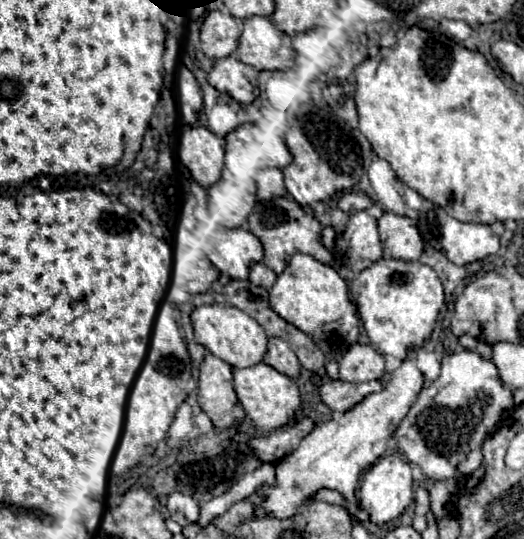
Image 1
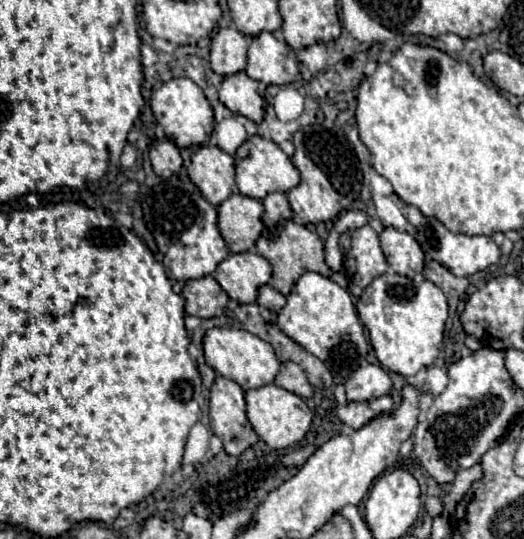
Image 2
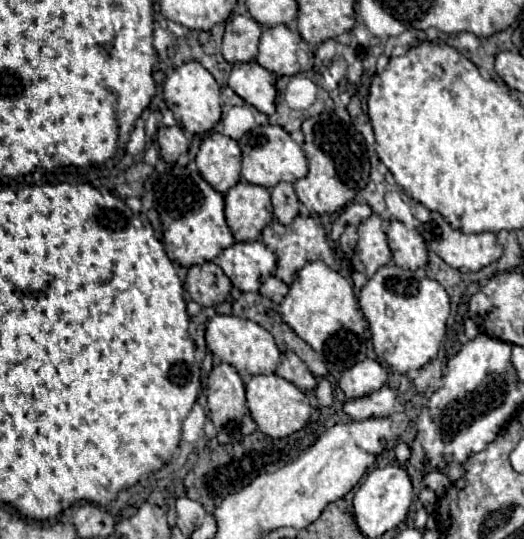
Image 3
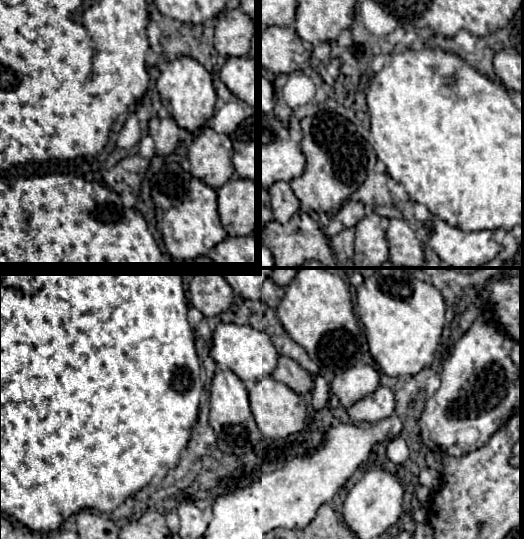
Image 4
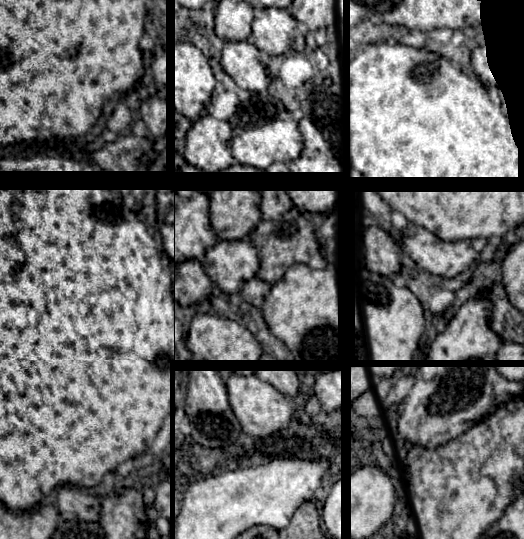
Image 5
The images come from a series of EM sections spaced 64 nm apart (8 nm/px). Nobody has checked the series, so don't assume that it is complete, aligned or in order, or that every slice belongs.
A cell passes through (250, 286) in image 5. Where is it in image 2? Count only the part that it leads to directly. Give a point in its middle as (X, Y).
(268, 298)

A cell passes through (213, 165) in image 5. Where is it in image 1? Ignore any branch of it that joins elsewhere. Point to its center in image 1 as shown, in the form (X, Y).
(201, 152)

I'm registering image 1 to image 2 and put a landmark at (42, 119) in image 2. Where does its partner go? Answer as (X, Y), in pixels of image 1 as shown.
(58, 103)

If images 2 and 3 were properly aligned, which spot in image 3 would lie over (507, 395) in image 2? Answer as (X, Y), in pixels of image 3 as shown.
(504, 392)

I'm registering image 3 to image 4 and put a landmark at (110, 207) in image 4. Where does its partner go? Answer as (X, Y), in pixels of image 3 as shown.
(118, 215)

